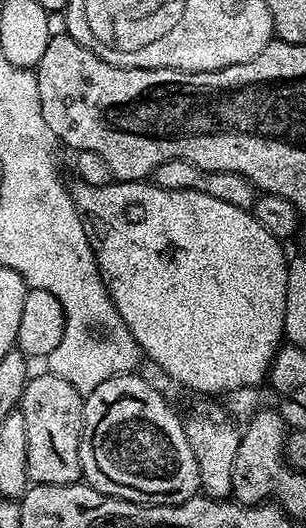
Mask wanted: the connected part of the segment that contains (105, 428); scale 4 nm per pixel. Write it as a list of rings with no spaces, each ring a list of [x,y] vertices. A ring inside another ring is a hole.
[[[124,374],[114,376],[97,390],[86,393],[83,402],[83,432],[79,435],[79,449],[81,450],[81,466],[83,467],[82,479],[91,487],[96,488],[101,494],[115,496],[118,500],[128,500],[134,504],[183,504],[186,500],[191,500],[200,491],[199,475],[197,474],[197,458],[193,458],[193,450],[189,446],[189,438],[183,429],[183,420],[173,409],[167,405],[167,400],[140,374]]]

